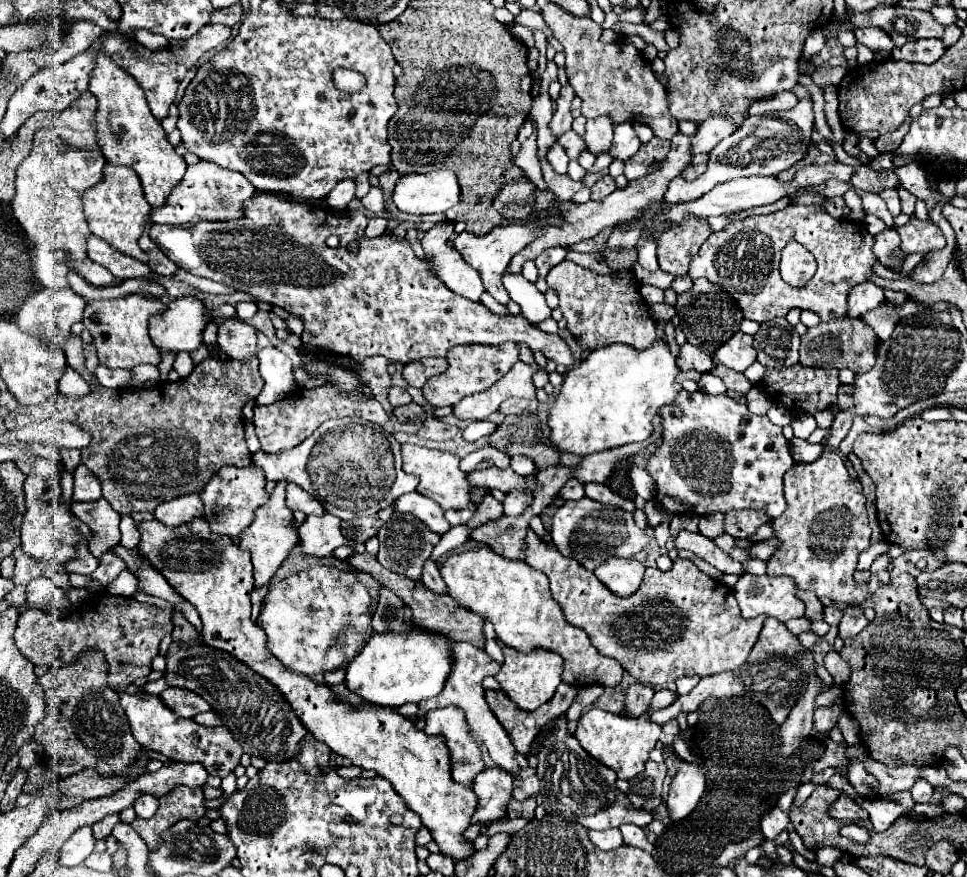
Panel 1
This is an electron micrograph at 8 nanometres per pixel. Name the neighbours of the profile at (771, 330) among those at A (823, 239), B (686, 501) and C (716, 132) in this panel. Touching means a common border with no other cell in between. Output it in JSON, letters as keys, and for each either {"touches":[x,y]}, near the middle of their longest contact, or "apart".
{"A":{"touches":[772,319]},"B":"apart","C":"apart"}

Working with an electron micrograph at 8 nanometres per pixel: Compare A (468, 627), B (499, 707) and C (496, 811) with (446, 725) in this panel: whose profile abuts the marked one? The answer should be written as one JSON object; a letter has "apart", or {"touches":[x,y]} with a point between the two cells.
{"A":"apart","B":"apart","C":{"touches":[476,775]}}

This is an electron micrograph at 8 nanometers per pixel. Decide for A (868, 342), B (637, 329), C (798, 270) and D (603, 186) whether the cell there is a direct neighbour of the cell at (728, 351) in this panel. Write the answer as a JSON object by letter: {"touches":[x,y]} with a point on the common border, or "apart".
{"A":"apart","B":"apart","C":"apart","D":"apart"}

